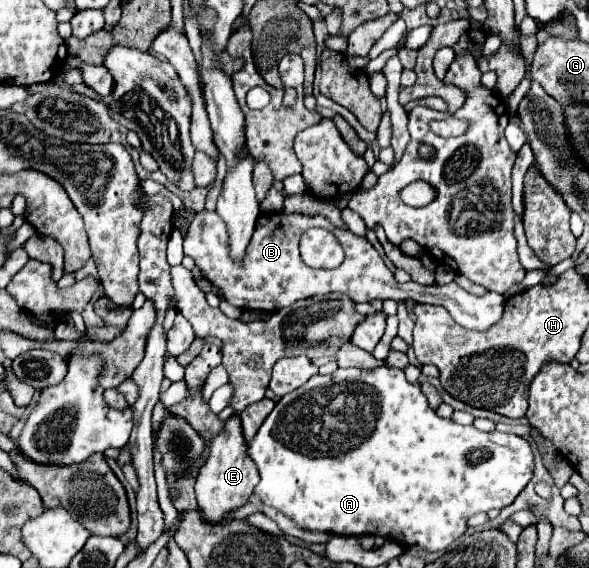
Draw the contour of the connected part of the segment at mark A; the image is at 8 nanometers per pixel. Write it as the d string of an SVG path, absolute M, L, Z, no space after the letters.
M379 366L373 370L367 368L337 368L333 374L315 374L307 384L299 386L295 392L283 396L273 412L267 416L267 420L261 424L255 440L249 442L249 456L255 460L259 468L260 481L254 489L254 494L267 506L277 508L287 518L291 518L299 528L311 530L311 532L327 532L327 534L339 534L339 536L383 536L389 540L399 542L401 546L419 546L429 552L445 550L451 546L469 526L469 516L477 512L489 512L493 508L501 510L509 506L517 494L527 486L527 482L533 476L533 454L527 440L515 436L515 434L503 434L503 432L481 432L475 426L461 426L453 422L451 418L441 418L437 412L429 406L427 396L421 392L419 384L411 384L403 370L393 366Z

